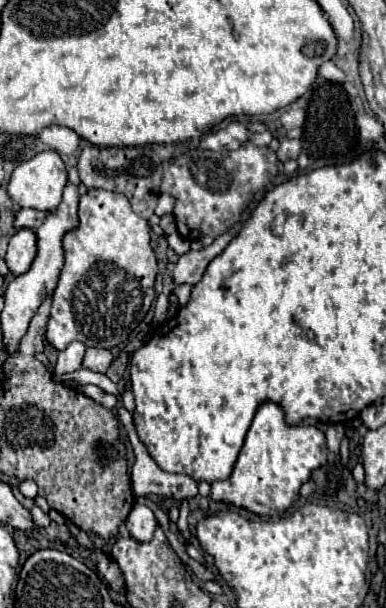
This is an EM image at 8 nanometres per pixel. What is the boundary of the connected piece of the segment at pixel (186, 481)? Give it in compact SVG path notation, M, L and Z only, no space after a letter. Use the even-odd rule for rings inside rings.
M126 408L118 410L118 420L124 424L128 432L128 440L134 450L134 466L132 466L132 488L136 498L156 494L164 498L194 498L198 494L198 482L188 474L168 474L164 472L154 458L150 456L148 448L140 442L138 432L134 428L134 418Z

